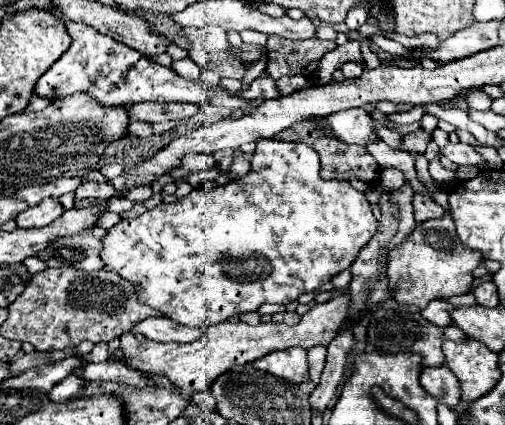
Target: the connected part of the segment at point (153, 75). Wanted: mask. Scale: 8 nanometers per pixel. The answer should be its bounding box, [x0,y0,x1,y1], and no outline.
[35,21,251,109]

